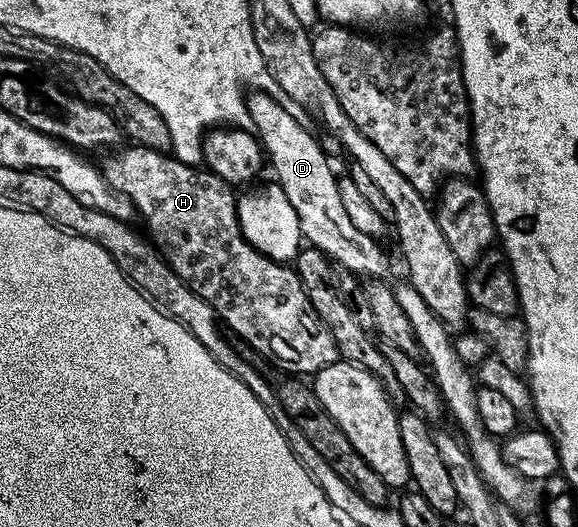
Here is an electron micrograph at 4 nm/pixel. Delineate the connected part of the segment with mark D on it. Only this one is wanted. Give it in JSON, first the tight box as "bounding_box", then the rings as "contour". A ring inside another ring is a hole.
{"bounding_box":[246,90,388,278],"contour":[[[263,90],[249,91],[246,96],[248,118],[266,153],[270,168],[272,164],[272,172],[276,175],[275,183],[284,191],[286,198],[290,198],[290,206],[294,206],[294,214],[298,214],[301,237],[311,247],[326,253],[340,268],[348,268],[360,278],[387,277],[388,260],[384,257],[383,250],[379,248],[380,244],[358,230],[346,214],[345,207],[342,206],[341,195],[338,194],[338,176],[337,173],[332,173],[332,164],[328,161],[323,146],[275,100],[276,98],[275,95]]]}

